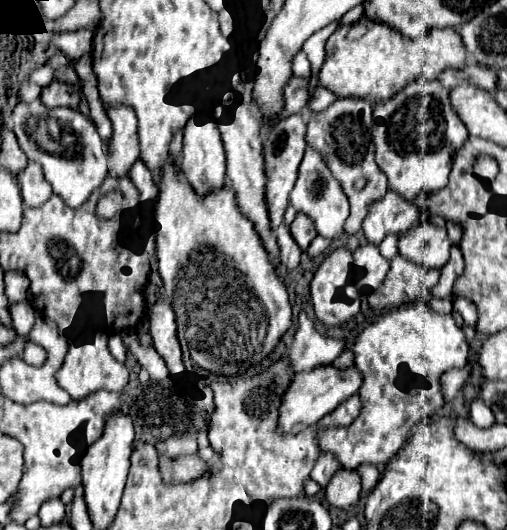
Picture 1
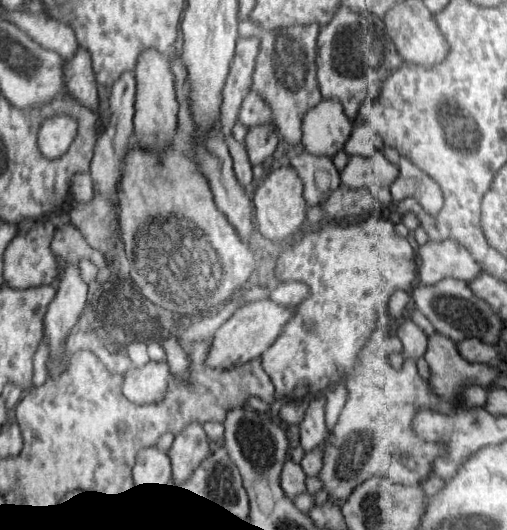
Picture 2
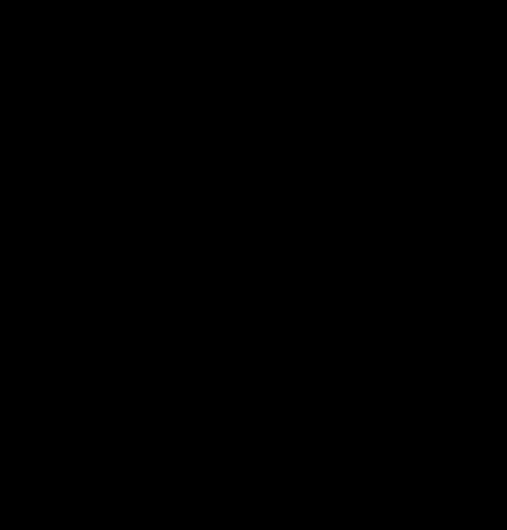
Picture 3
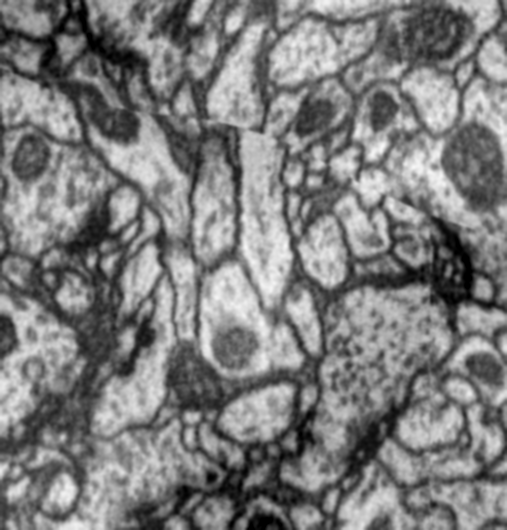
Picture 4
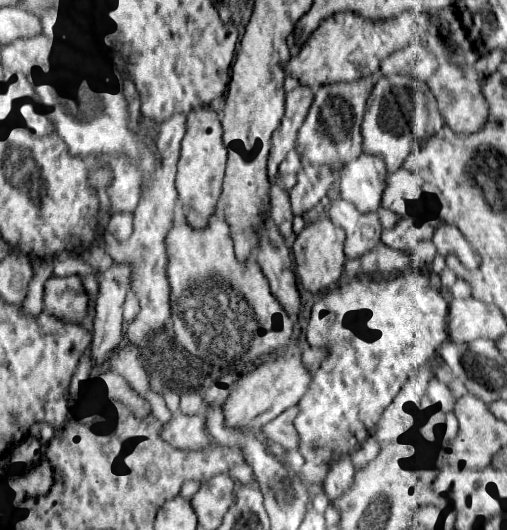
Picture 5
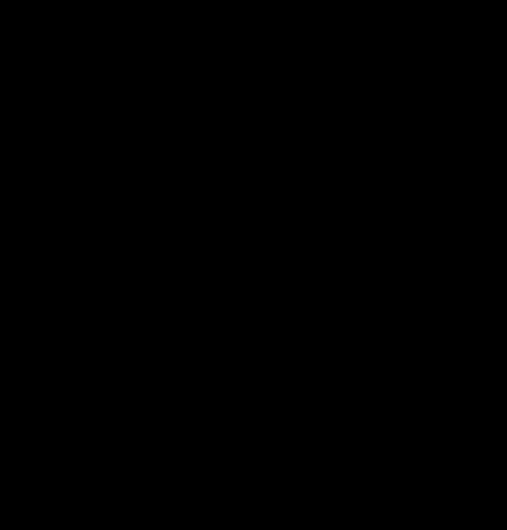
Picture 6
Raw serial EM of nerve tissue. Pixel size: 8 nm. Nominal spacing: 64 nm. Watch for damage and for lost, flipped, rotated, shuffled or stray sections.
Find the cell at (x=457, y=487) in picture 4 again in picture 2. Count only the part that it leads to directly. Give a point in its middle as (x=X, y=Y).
(x=470, y=430)

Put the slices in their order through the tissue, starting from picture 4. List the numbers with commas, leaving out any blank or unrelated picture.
4, 5, 2, 1

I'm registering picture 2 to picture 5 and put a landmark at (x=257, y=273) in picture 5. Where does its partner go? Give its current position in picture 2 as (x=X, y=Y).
(x=217, y=224)

